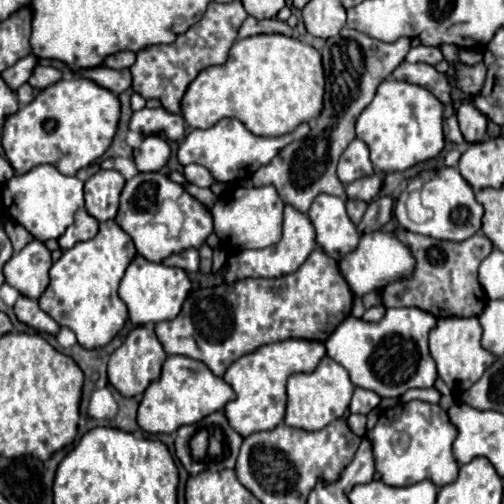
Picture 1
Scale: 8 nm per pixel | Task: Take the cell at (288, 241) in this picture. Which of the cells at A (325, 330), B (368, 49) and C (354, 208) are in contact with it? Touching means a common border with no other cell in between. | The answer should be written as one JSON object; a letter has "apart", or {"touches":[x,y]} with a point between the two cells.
{"A":{"touches":[274,276]},"B":{"touches":[295,208]},"C":"apart"}

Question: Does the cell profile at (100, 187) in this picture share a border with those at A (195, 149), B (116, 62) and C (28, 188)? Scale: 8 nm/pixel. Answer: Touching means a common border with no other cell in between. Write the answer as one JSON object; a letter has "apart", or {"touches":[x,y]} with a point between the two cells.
{"A":"apart","B":"apart","C":{"touches":[83,195]}}

